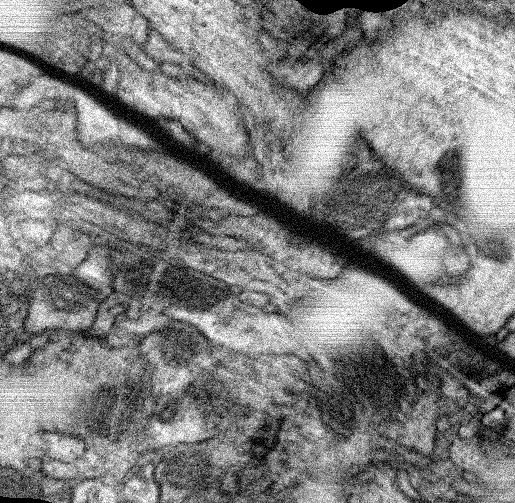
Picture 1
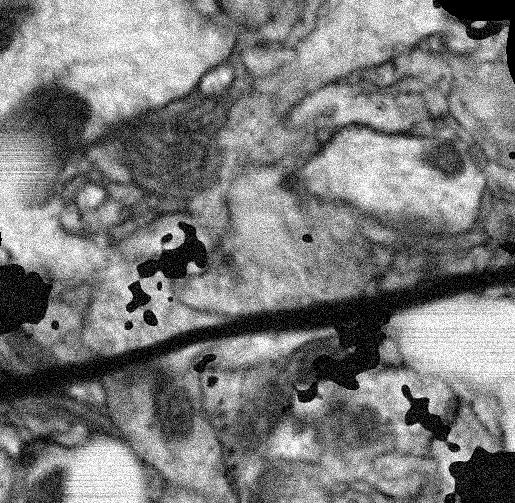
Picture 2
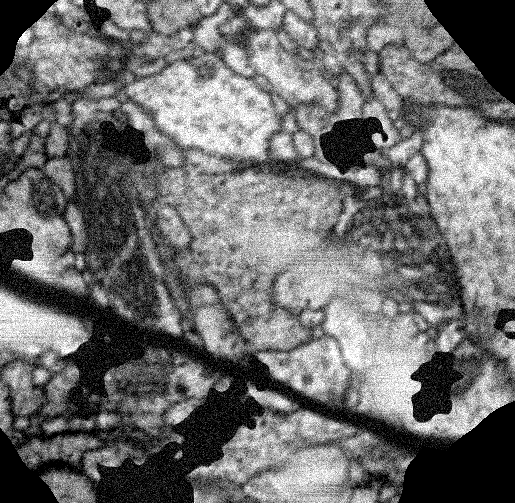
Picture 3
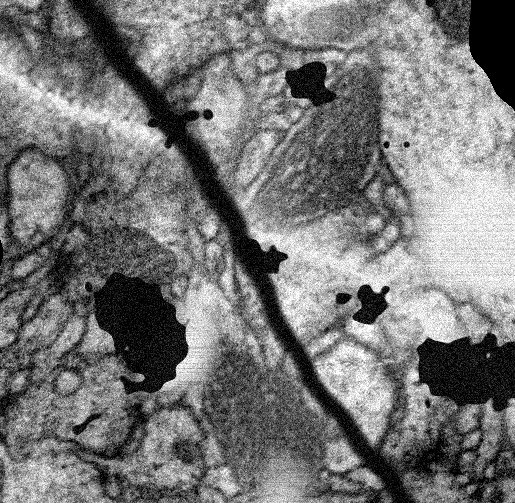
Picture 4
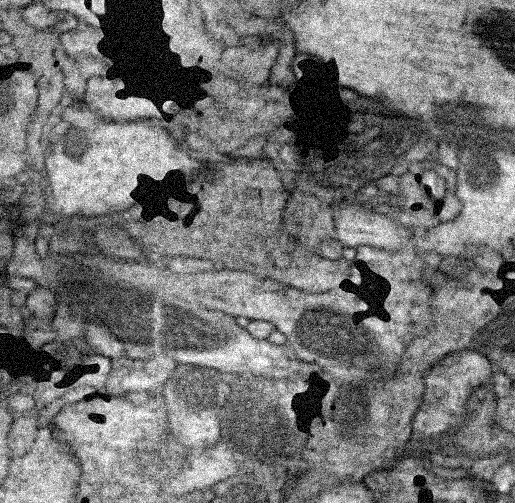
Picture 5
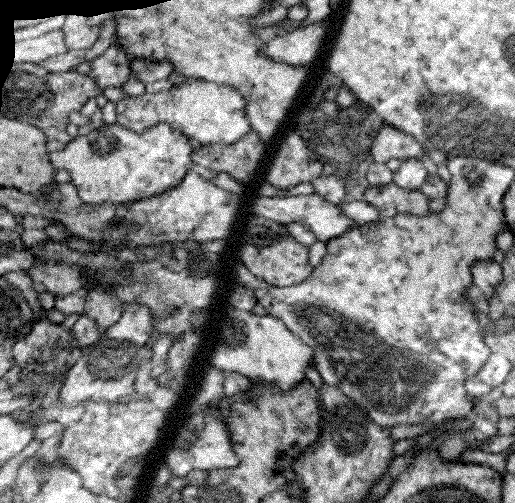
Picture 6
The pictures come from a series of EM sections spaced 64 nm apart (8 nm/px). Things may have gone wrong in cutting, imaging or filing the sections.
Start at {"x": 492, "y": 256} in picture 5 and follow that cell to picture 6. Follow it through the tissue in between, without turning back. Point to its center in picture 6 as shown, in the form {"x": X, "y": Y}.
{"x": 484, "y": 276}

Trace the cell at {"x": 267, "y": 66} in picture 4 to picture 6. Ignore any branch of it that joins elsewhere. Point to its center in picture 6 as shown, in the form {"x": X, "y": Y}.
{"x": 434, "y": 187}

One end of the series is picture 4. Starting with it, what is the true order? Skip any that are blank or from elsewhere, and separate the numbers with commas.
4, 3, 5, 2, 1, 6

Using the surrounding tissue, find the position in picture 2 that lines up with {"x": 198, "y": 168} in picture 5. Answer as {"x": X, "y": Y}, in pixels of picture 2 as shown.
{"x": 300, "y": 174}

